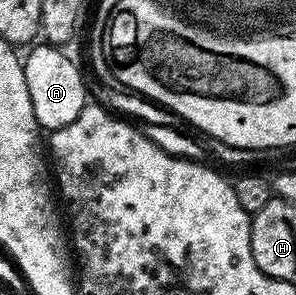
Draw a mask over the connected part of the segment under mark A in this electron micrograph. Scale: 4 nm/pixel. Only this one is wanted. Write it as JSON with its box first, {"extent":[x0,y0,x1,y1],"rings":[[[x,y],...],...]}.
{"extent":[23,42,89,130],"rings":[[[39,42],[31,50],[23,60],[23,73],[25,86],[29,86],[29,98],[33,102],[35,120],[43,130],[69,126],[69,122],[79,117],[89,100],[87,88],[83,85],[83,76],[79,73],[78,66],[63,53],[66,51],[62,47]]]}

